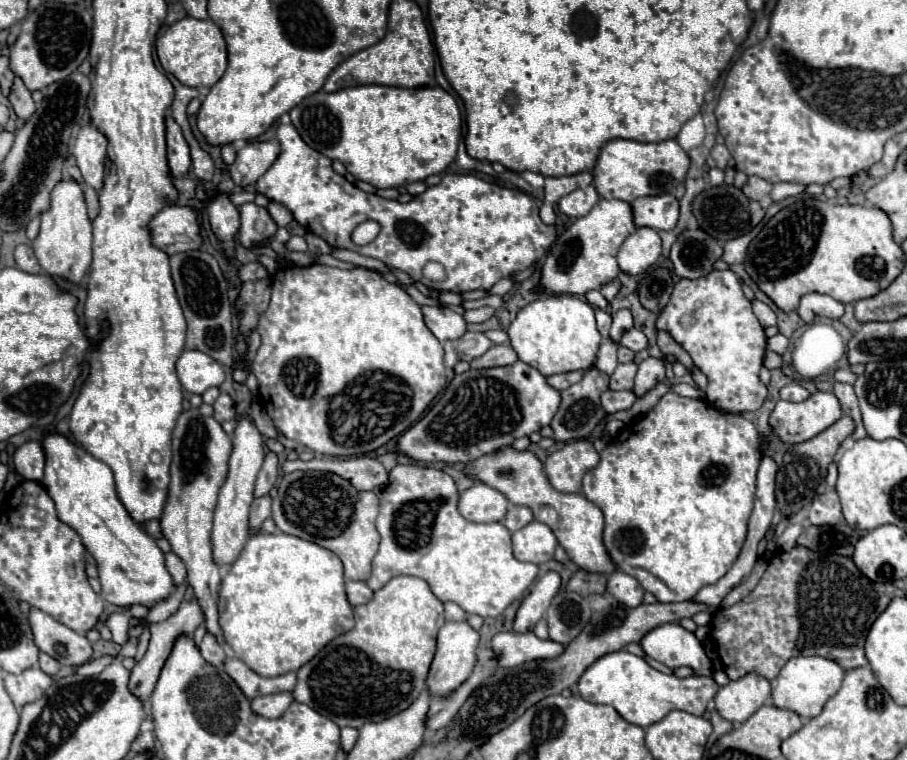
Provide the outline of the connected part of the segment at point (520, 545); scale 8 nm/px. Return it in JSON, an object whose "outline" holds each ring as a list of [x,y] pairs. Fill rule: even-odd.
{"outline":[[[532,520],[528,526],[512,534],[514,558],[520,562],[544,564],[552,560],[556,546],[558,546],[558,540],[554,532],[546,524],[536,520]]]}

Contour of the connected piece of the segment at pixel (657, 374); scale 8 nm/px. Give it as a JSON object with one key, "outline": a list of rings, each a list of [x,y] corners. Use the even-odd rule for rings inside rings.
{"outline":[[[646,358],[638,366],[638,374],[634,378],[632,392],[636,394],[636,398],[642,398],[646,392],[650,392],[664,378],[666,378],[664,376],[664,362],[658,360],[658,358]]]}

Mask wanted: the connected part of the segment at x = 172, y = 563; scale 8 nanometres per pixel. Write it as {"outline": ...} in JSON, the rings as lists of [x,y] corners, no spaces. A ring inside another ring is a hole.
{"outline":[[[168,552],[166,554],[166,568],[174,580],[174,586],[182,584],[186,580],[186,568],[182,564],[182,560],[178,556],[174,556],[174,552]]]}

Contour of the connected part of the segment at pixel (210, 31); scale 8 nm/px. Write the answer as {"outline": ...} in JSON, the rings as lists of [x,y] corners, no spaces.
{"outline":[[[182,18],[174,22],[158,40],[156,40],[156,54],[162,68],[174,74],[186,86],[214,86],[226,70],[228,50],[220,28],[210,20],[196,20],[196,18]]]}

